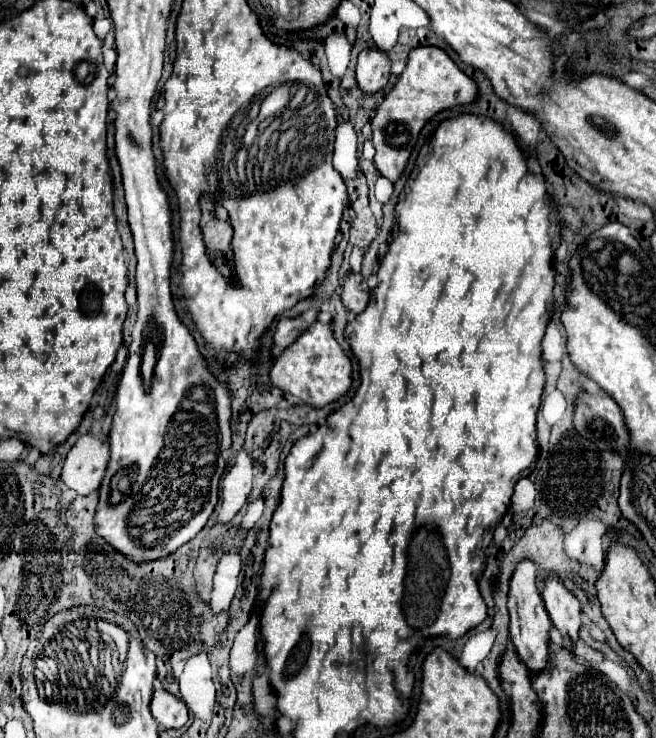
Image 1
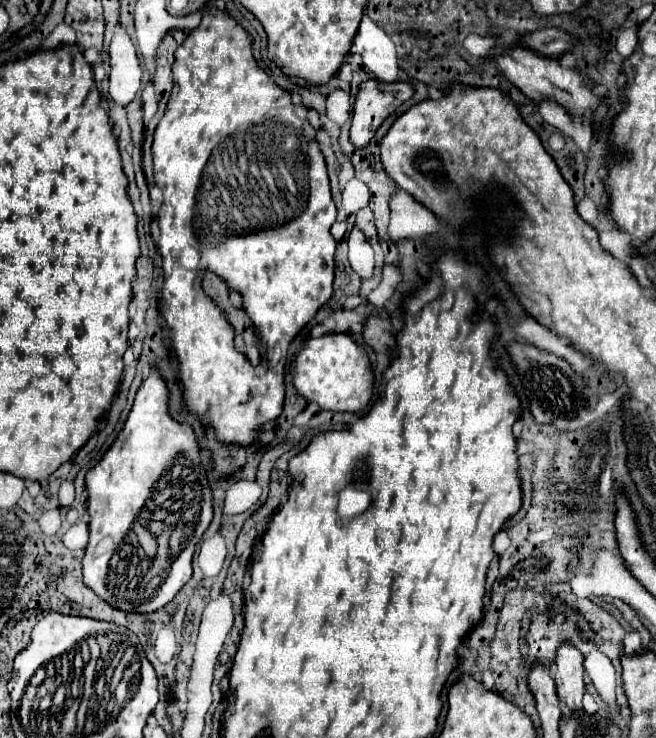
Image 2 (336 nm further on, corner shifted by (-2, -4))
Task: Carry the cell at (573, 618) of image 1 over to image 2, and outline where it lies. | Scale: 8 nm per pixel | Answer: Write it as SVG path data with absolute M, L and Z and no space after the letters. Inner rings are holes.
M561 644L557 650L557 674L553 674L559 700L567 708L567 712L583 710L581 700L585 694L583 682L583 654L573 644Z

